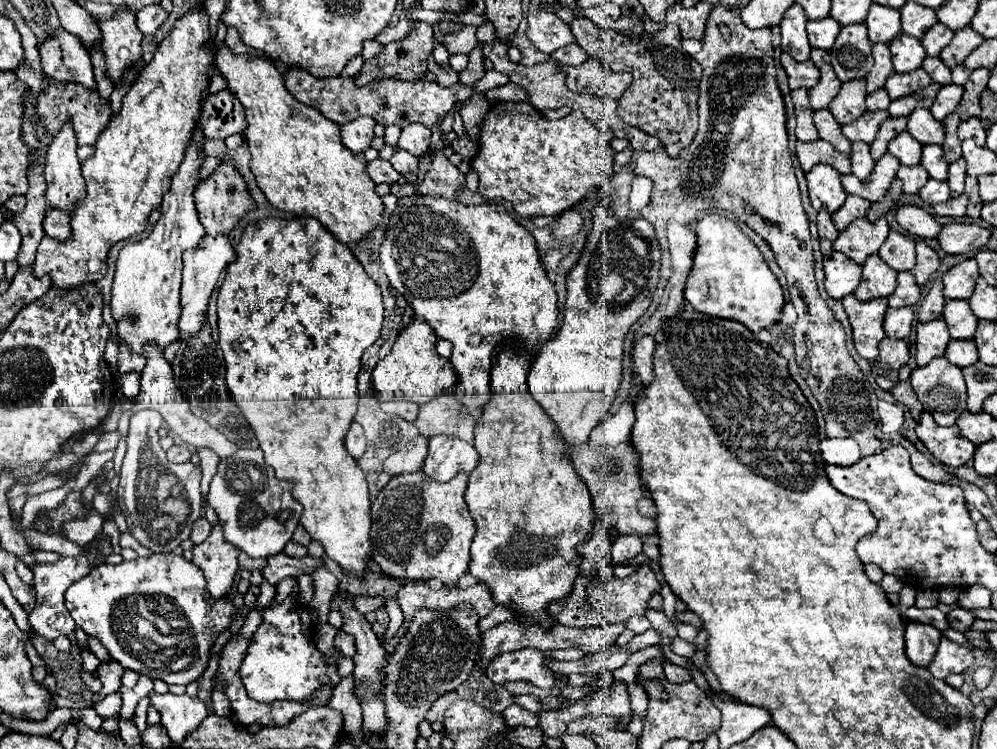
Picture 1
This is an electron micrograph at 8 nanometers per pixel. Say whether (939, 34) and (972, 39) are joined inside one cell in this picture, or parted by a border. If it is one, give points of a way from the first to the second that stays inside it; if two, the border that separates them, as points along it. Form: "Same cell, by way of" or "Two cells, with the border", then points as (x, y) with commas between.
Two cells, with the border (940, 56), (942, 49), (944, 49), (944, 47), (947, 47), (952, 42), (955, 32)

